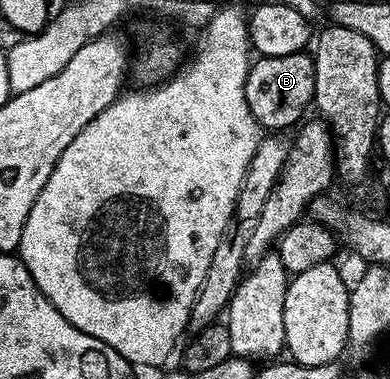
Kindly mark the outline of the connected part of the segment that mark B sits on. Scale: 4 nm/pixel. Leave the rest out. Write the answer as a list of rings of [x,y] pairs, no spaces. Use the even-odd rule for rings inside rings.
[[[303,50],[283,56],[258,56],[250,65],[250,73],[246,75],[244,94],[248,110],[252,110],[252,118],[256,118],[264,130],[278,134],[281,128],[293,129],[307,115],[306,107],[309,109],[314,99],[313,55]]]

